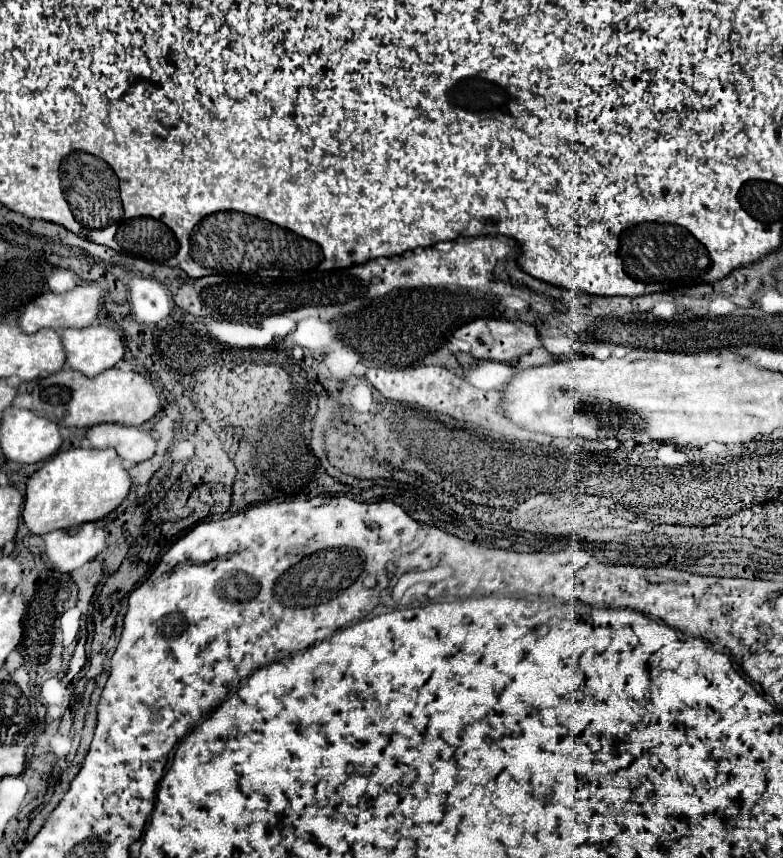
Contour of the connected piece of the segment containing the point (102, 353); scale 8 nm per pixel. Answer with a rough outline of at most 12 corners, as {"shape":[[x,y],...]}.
{"shape":[[106,325],[64,329],[68,367],[84,375],[124,357]]}

